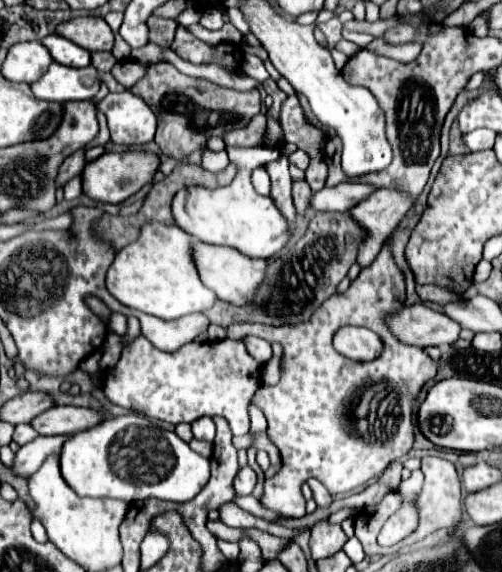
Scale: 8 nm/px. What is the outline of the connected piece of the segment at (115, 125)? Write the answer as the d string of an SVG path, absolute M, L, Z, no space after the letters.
M131 91L109 93L97 103L107 117L111 141L121 145L143 145L153 141L157 119L149 105Z

